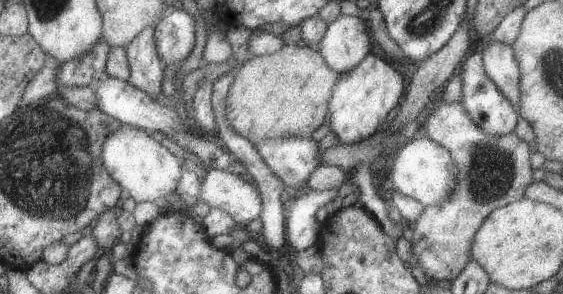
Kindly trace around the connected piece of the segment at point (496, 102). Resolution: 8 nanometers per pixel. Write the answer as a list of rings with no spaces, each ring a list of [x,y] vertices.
[[[470,52],[462,67],[458,70],[458,74],[462,77],[462,99],[460,104],[468,112],[472,122],[482,132],[492,136],[514,133],[514,128],[516,128],[516,124],[520,120],[519,113],[488,76],[484,68],[482,54],[480,52]]]

